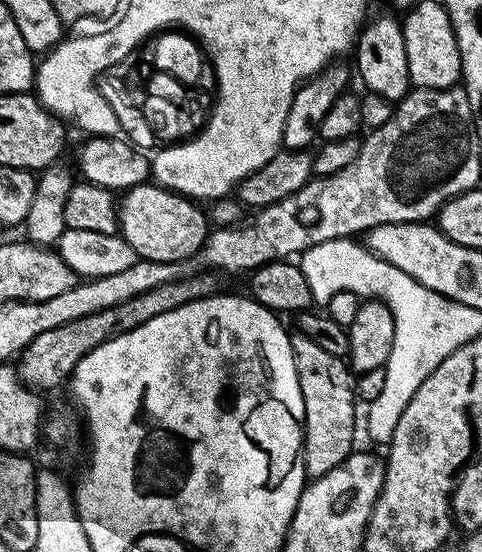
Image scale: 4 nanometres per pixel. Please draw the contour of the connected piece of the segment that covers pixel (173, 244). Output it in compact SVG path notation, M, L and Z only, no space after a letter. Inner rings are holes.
M149 181L140 183L139 186L131 188L120 196L119 234L127 241L127 245L131 245L131 249L135 249L138 259L160 263L181 263L189 259L205 244L205 239L211 230L211 223L206 212L204 210L201 212L197 207L200 206L194 200L179 195L167 187L154 185Z

